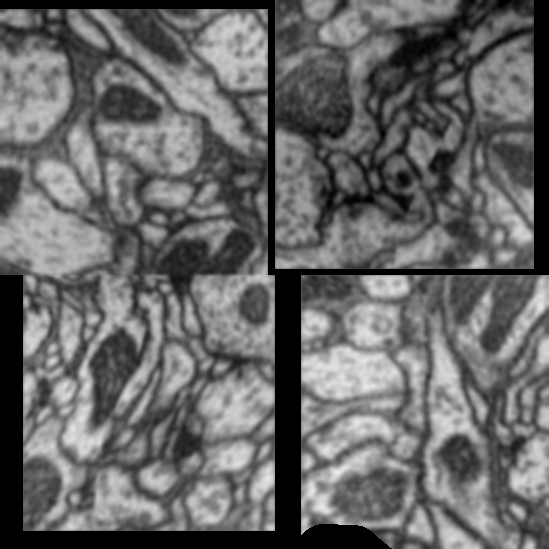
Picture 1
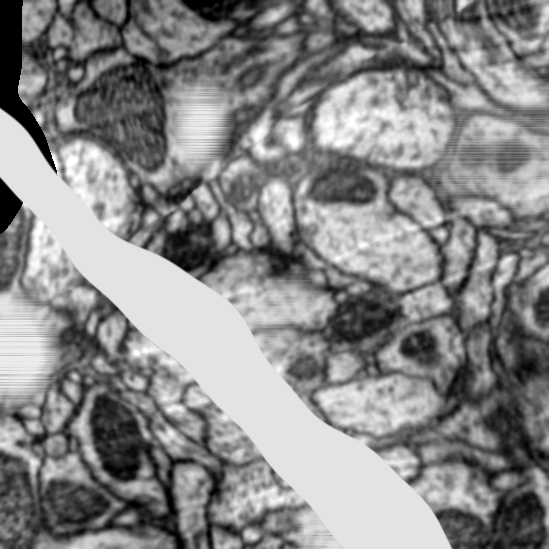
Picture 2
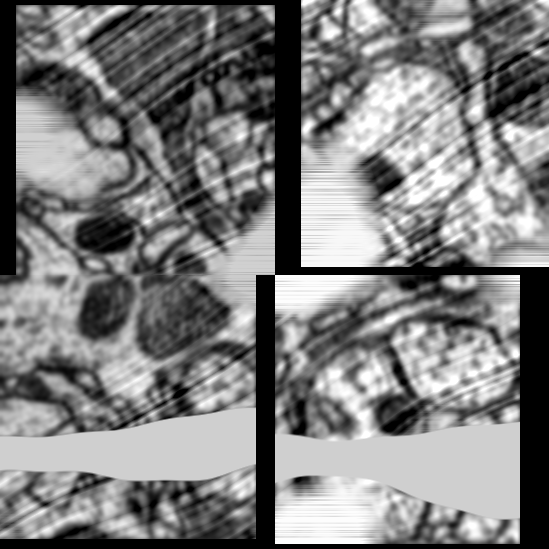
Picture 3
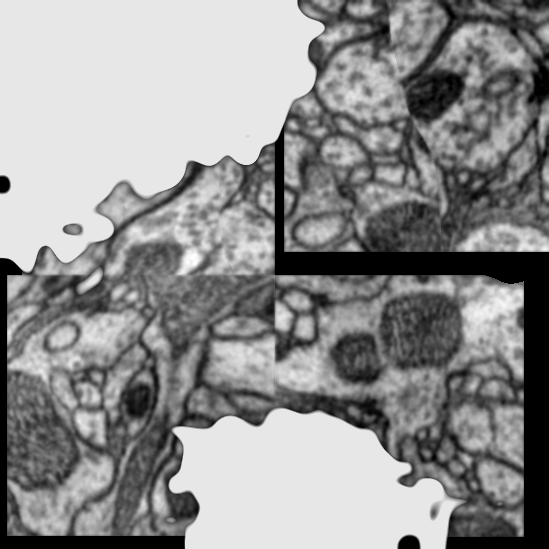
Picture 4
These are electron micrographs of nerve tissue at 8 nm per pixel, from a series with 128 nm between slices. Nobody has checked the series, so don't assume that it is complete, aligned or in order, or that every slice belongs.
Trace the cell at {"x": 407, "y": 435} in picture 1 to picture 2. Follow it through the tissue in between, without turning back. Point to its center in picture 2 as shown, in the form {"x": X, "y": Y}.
{"x": 508, "y": 481}

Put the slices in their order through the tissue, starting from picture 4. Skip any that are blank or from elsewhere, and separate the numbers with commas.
4, 3, 2, 1

